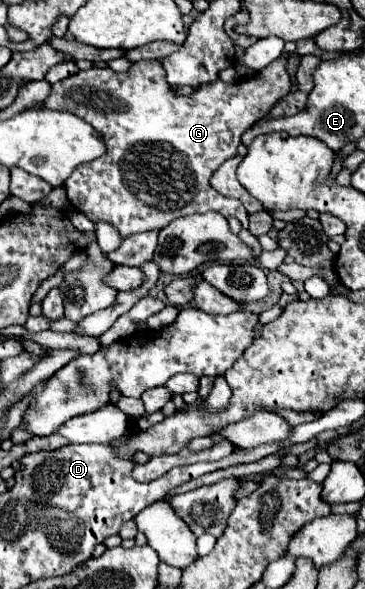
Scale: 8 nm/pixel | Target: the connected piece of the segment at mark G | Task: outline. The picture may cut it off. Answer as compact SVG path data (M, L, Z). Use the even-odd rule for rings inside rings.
M280 56L274 64L266 66L264 70L256 72L250 80L236 80L232 84L226 84L218 78L214 84L210 82L206 86L198 86L190 96L176 94L174 88L166 82L162 60L134 62L134 66L122 74L110 68L90 68L54 84L50 96L44 100L46 108L66 110L90 122L104 136L104 142L108 146L104 156L88 164L80 164L64 182L70 204L92 222L112 224L122 238L128 238L138 232L162 230L176 218L188 214L204 214L210 210L220 212L226 218L234 216L240 220L242 228L248 228L248 212L244 210L244 206L234 198L218 194L208 180L222 162L236 156L240 136L256 120L264 118L270 108L290 92L290 88L292 78L286 72L284 56ZM132 188L138 188L138 192L148 194L154 192L154 204L146 204L144 200L140 200L140 196Z

